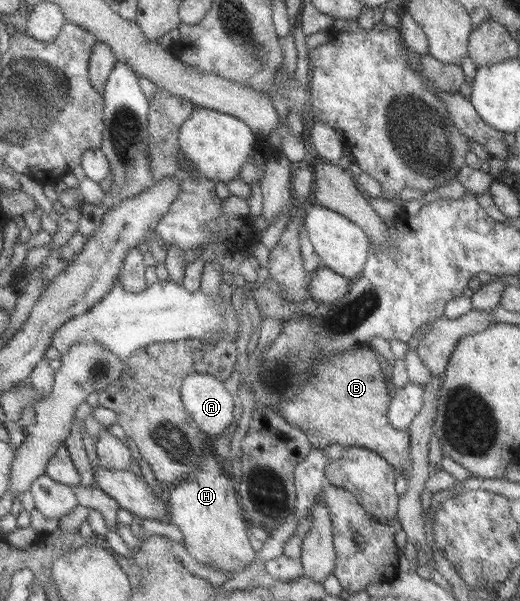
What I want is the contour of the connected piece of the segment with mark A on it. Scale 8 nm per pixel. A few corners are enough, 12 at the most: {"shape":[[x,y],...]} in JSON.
{"shape":[[192,374],[181,392],[211,438],[235,423],[223,379]]}

